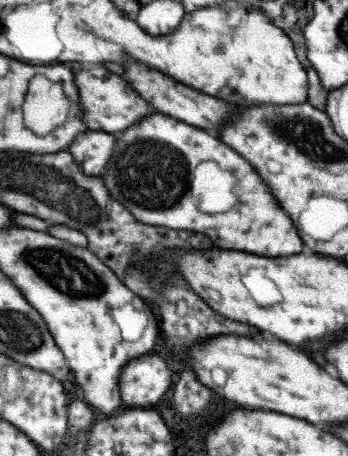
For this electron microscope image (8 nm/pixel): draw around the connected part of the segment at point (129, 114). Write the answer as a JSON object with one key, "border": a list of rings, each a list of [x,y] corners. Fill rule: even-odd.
{"border":[[[102,64],[83,65],[73,74],[73,83],[78,93],[78,105],[81,108],[81,119],[88,131],[119,133],[138,122],[153,108],[136,91],[122,80],[122,76],[108,71]]]}

